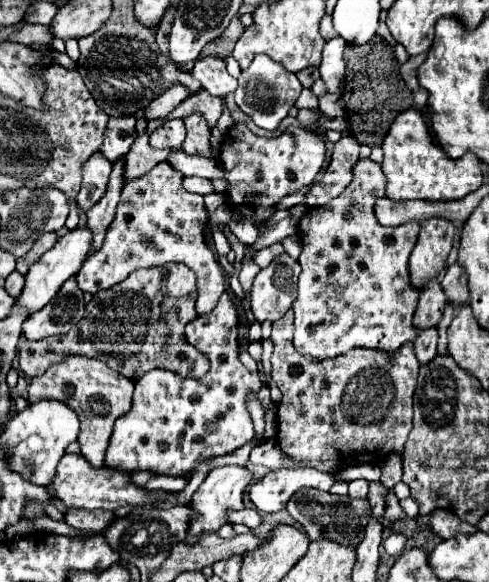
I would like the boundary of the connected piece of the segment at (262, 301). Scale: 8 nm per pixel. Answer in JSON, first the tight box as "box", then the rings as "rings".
{"box":[252,253,300,323],"rings":[[[288,253],[276,257],[262,269],[252,285],[252,313],[256,323],[276,321],[292,309],[298,289],[300,263]]]}

